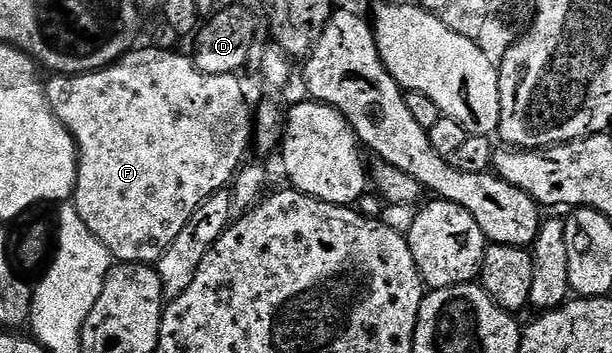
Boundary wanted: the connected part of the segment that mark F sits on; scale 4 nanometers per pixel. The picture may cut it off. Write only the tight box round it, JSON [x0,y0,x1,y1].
[45,47,253,265]

